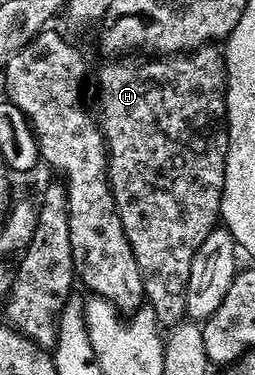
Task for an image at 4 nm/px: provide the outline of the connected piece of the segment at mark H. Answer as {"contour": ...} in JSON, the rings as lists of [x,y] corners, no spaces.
{"contour":[[[211,44],[211,45],[200,45],[200,46],[198,46],[198,48],[197,48],[197,49],[189,49],[189,50],[188,50],[188,52],[187,52],[187,53],[170,53],[170,54],[167,54],[167,55],[156,55],[156,56],[153,56],[153,57],[152,57],[152,58],[151,58],[151,59],[144,59],[144,60],[148,60],[148,61],[132,61],[132,60],[136,60],[136,59],[108,59],[108,62],[106,62],[106,63],[105,63],[105,65],[104,65],[104,66],[102,66],[102,67],[101,67],[101,69],[100,69],[100,113],[99,113],[99,112],[98,112],[98,124],[99,124],[99,126],[100,126],[100,132],[101,132],[101,133],[103,133],[103,135],[104,135],[104,143],[105,143],[105,145],[107,145],[107,147],[108,147],[108,185],[109,185],[109,186],[110,186],[110,188],[111,188],[111,189],[112,189],[112,194],[113,194],[113,195],[114,195],[114,203],[115,203],[115,204],[116,204],[116,210],[117,210],[117,211],[118,211],[118,219],[122,219],[122,227],[123,227],[123,228],[124,228],[124,230],[125,230],[125,231],[126,231],[126,239],[127,239],[127,240],[128,240],[128,242],[129,242],[129,243],[130,243],[130,247],[131,247],[131,248],[132,248],[132,250],[133,250],[133,251],[134,251],[134,259],[135,259],[135,260],[136,260],[136,262],[137,262],[137,263],[138,263],[138,267],[139,267],[139,268],[140,268],[140,273],[141,273],[141,274],[142,274],[142,283],[143,283],[143,284],[144,284],[144,295],[145,295],[145,298],[146,298],[146,301],[147,301],[147,304],[148,304],[148,305],[149,305],[149,306],[150,306],[150,308],[152,308],[152,310],[153,310],[153,311],[154,311],[154,315],[155,315],[155,316],[156,316],[156,324],[157,324],[157,325],[159,325],[159,326],[161,326],[161,327],[163,327],[163,328],[164,328],[164,329],[165,329],[165,330],[169,330],[169,329],[173,329],[173,328],[174,328],[174,326],[175,326],[175,325],[176,325],[176,324],[177,324],[177,323],[178,323],[178,322],[179,322],[179,321],[183,321],[183,320],[185,320],[185,317],[186,317],[186,295],[185,295],[185,294],[184,294],[184,292],[185,292],[185,291],[186,291],[186,283],[190,283],[190,263],[194,263],[194,251],[198,251],[198,247],[202,247],[202,239],[206,239],[206,235],[210,235],[210,231],[211,231],[211,230],[212,230],[212,229],[214,229],[214,228],[217,228],[217,225],[218,225],[218,218],[219,218],[219,216],[220,216],[220,200],[221,200],[221,199],[222,199],[222,195],[223,195],[223,194],[224,194],[224,168],[225,168],[225,167],[226,167],[226,155],[227,155],[227,154],[228,154],[228,116],[227,116],[227,115],[226,115],[226,99],[225,99],[225,98],[224,98],[224,92],[225,92],[225,91],[226,91],[226,83],[225,83],[225,82],[224,82],[224,55],[223,55],[223,52],[221,52],[221,50],[220,50],[220,49],[219,49],[219,48],[217,48],[217,46],[216,46],[216,45],[215,45],[215,44]]]}

